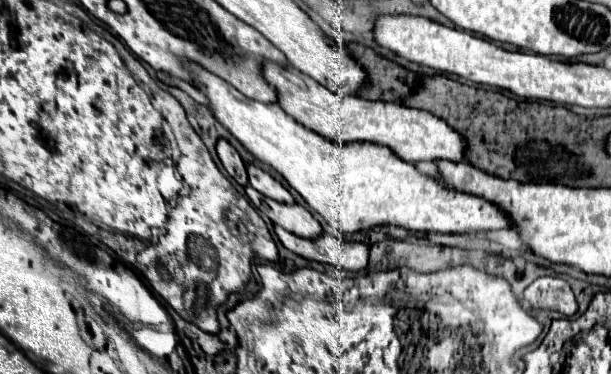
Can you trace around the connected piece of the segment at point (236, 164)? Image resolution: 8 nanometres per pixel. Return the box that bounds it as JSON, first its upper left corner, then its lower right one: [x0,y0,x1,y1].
[218,140,248,186]

